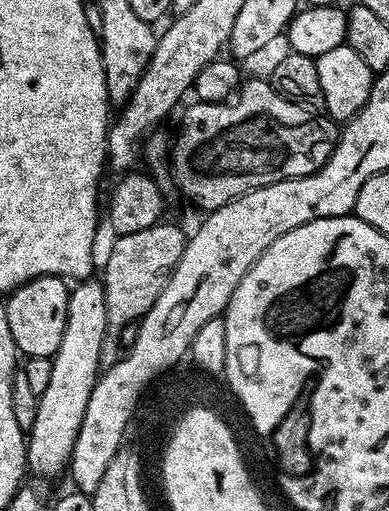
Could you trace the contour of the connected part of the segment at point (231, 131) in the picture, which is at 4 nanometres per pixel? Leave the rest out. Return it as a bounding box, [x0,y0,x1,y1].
[171,79,338,213]

